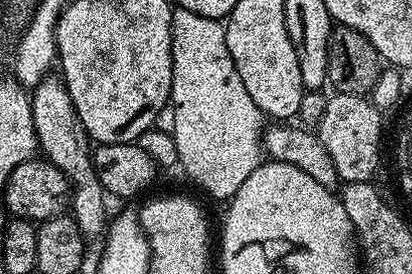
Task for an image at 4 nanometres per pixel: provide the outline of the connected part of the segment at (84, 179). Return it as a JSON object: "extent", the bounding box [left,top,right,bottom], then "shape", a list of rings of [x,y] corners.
{"extent":[30,76,110,240],"shape":[[[49,76],[43,78],[37,86],[31,87],[30,97],[39,153],[47,161],[53,162],[64,173],[68,181],[70,217],[78,224],[84,239],[92,240],[98,236],[100,238],[110,222],[109,199],[106,197],[106,191],[102,188],[92,163],[93,143],[88,137],[82,120],[78,120],[74,100],[70,100],[70,92],[66,88],[63,77]]]}

